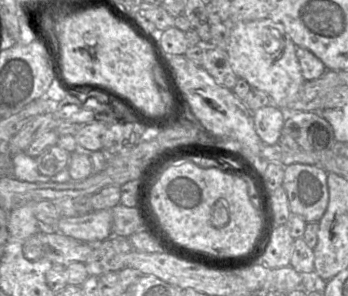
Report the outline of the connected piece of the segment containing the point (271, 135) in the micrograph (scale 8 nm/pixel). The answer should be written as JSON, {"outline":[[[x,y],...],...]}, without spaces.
{"outline":[[[269,105],[252,112],[255,131],[266,145],[279,142],[280,133],[287,118],[287,112],[275,105]]]}

